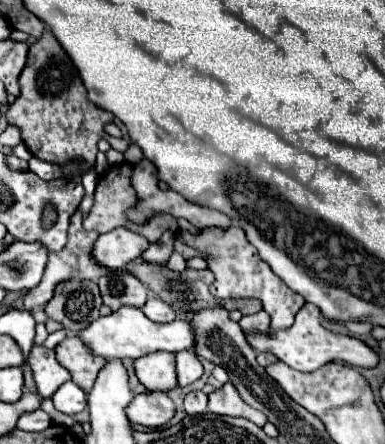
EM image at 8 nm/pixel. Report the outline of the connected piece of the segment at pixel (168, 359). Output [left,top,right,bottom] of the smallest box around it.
[134,353,178,391]

